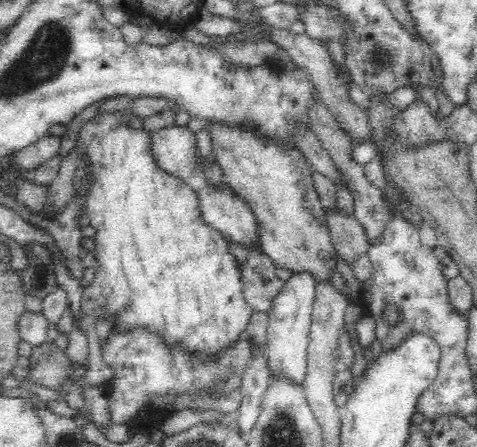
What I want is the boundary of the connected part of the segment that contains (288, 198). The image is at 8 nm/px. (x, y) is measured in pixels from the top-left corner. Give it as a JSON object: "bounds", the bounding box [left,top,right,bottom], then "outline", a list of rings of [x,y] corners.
{"bounds":[202,119,337,282],"outline":[[[222,119],[202,122],[211,140],[213,156],[223,172],[221,181],[232,185],[250,205],[261,248],[273,258],[277,267],[286,267],[292,272],[315,272],[318,282],[329,278],[336,266],[337,253],[305,156],[289,139],[270,135],[260,123],[248,119],[231,123]]]}

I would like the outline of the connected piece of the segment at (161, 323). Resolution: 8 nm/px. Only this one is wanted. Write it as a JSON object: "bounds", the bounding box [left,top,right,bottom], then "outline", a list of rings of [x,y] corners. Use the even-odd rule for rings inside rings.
{"bounds":[78,113,254,366],"outline":[[[96,113],[78,140],[86,145],[84,153],[89,154],[89,162],[98,173],[85,210],[89,225],[96,230],[92,245],[98,264],[96,276],[83,288],[81,311],[86,320],[110,322],[113,338],[146,330],[169,352],[181,352],[199,360],[201,366],[208,366],[222,360],[245,337],[254,312],[242,292],[238,260],[228,252],[219,230],[204,220],[191,183],[160,170],[151,159],[149,133],[123,128],[122,115]]]}

